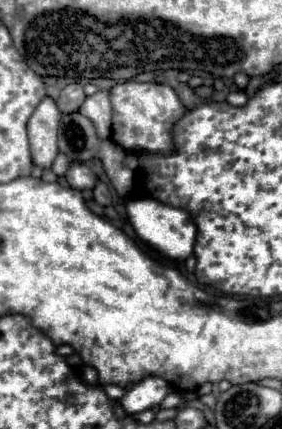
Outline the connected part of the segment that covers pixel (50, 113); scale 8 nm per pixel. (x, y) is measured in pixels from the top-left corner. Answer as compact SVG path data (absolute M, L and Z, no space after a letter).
M44 97L38 107L34 109L32 117L28 119L28 139L30 139L30 151L32 161L40 169L48 169L58 155L56 135L60 125L62 113L56 107L56 101L52 97Z

